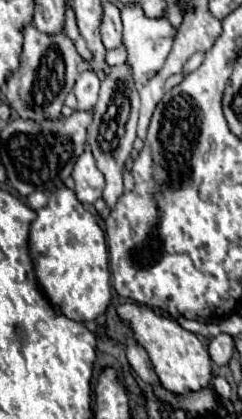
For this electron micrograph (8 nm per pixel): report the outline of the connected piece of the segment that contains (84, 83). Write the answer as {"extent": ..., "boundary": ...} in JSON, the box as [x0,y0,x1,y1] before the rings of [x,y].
{"extent":[73,70,101,110],"boundary":[[[85,70],[79,74],[75,88],[73,88],[77,102],[79,102],[79,106],[77,106],[79,110],[91,110],[97,104],[99,84],[101,84],[101,78],[93,70]]]}

